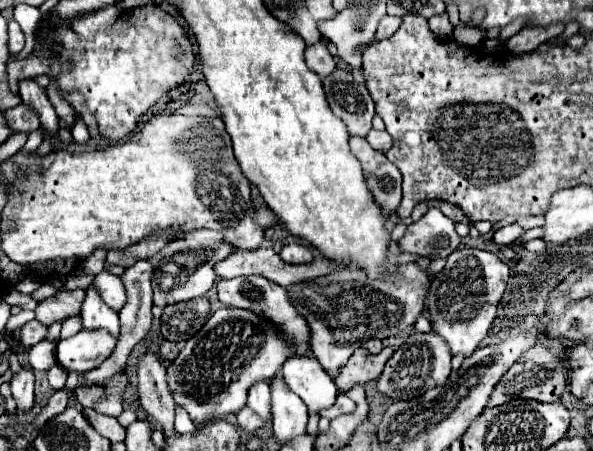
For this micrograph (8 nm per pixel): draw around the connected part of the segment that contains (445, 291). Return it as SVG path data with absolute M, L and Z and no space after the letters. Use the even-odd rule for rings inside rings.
M462 248L448 256L444 270L430 284L426 304L430 308L434 332L448 342L452 354L472 356L478 344L486 338L496 318L496 306L504 294L506 282L508 266L492 252Z

